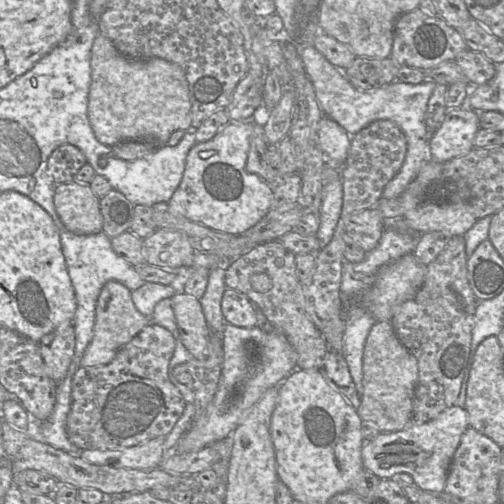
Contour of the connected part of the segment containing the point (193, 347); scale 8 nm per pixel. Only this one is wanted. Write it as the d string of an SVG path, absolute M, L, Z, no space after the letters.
M180 290L171 297L171 304L180 341L195 359L205 359L211 331L205 320L200 300Z

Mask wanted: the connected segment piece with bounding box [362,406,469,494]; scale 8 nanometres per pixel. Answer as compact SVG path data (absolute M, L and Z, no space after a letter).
M452 406L428 422L413 422L403 430L380 433L372 441L365 442L362 447L363 466L380 479L391 479L396 474L408 473L420 489L441 494L454 453L468 427L465 408Z

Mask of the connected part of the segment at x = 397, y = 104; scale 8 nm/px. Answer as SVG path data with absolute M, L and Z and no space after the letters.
M301 45L299 55L304 64L324 116L340 124L350 136L367 127L376 120L390 120L402 130L407 141L407 150L403 164L398 173L386 184L382 197L398 197L415 177L420 167L431 159L429 138L425 114L428 100L436 82L425 79L420 84L404 83L398 80L371 90L359 90L354 87L344 72L332 65L313 45Z

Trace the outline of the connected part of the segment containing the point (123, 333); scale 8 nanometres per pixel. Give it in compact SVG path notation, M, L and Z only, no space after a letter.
M114 280L108 281L103 286L96 304L94 335L81 359L80 367L94 367L109 363L122 346L151 323L152 317L142 315L135 307L131 292L125 285Z

